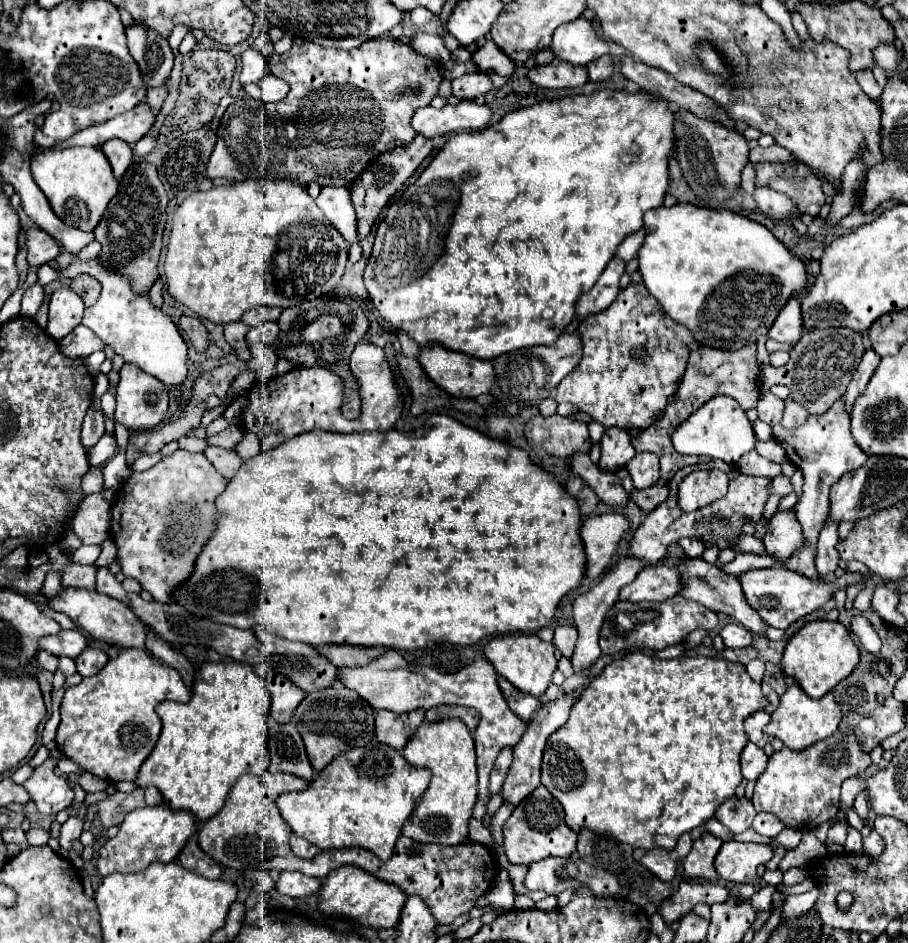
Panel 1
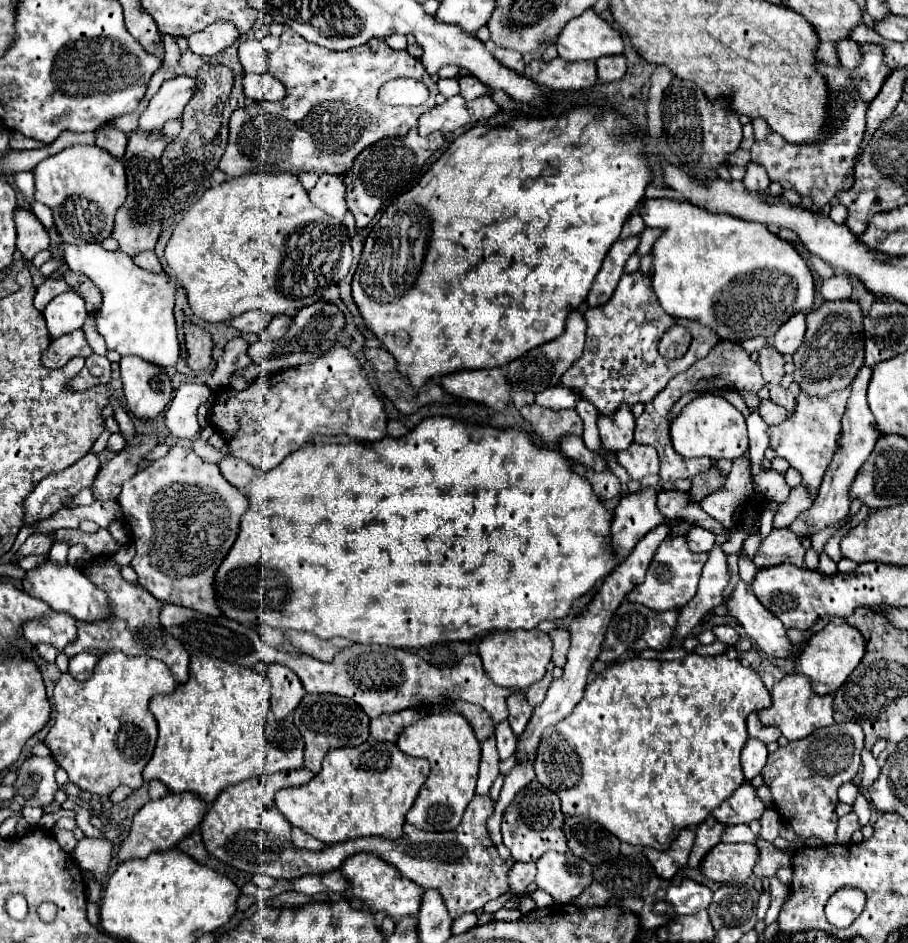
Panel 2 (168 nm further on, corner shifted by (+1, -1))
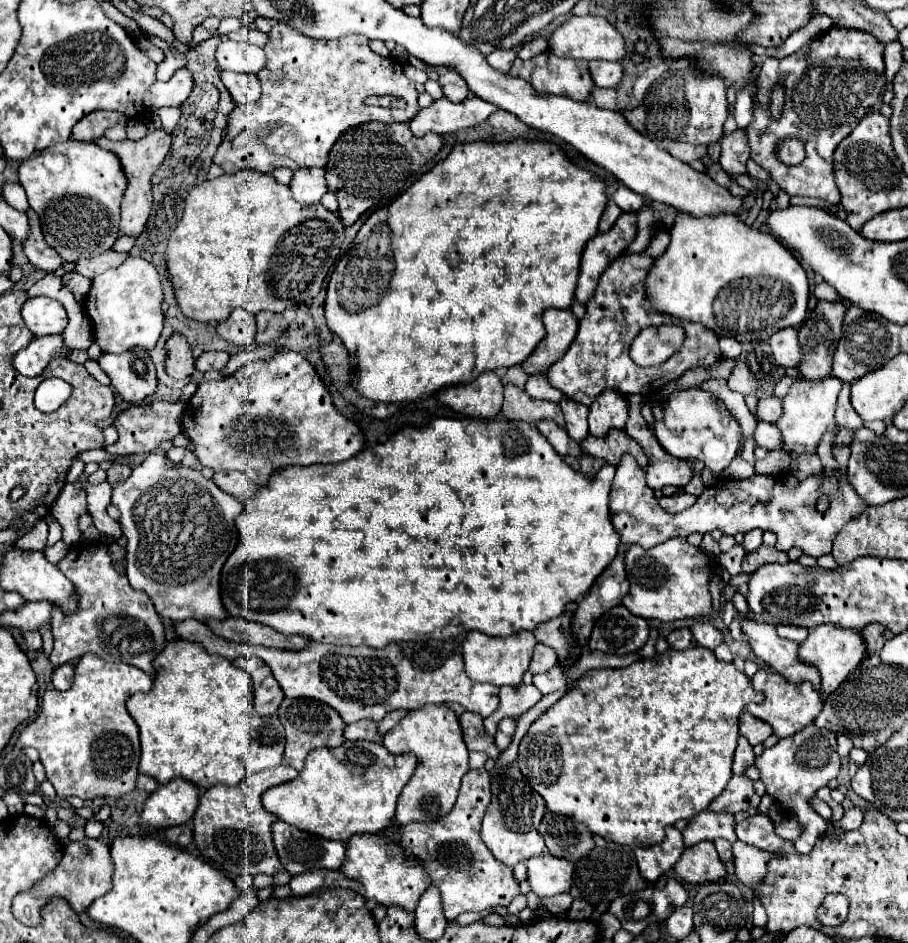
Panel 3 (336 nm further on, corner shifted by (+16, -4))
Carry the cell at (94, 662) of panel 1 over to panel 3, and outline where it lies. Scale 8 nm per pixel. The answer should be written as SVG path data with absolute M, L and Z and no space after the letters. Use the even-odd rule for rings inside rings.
M62 664L52 674L52 684L56 690L68 690L74 678L74 668L70 664Z

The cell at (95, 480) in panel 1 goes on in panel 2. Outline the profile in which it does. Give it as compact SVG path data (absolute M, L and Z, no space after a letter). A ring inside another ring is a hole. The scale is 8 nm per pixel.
M83 489L79 491L75 497L67 502L68 507L75 508L82 505L91 505L93 503L93 495L91 495L91 489Z

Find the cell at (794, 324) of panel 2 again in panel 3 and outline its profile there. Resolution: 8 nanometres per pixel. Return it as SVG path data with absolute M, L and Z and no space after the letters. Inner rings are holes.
M784 328L770 336L768 340L774 360L784 368L794 368L800 364L800 344L798 344L798 332L796 328Z

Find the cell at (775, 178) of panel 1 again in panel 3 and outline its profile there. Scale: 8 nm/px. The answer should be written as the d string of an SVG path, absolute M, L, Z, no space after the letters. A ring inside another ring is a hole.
M832 26L826 36L808 42L804 50L798 50L786 58L768 58L760 66L758 90L754 104L754 118L746 128L750 158L762 166L780 190L790 196L820 198L828 204L840 204L840 192L836 188L832 152L836 144L844 140L856 124L866 116L866 112L880 100L886 86L884 80L884 44L880 44L872 34L860 30L848 30ZM776 82L786 84L786 104L780 120L770 120L768 110L768 88ZM796 138L804 142L806 158L796 164L784 164L776 148L782 140Z

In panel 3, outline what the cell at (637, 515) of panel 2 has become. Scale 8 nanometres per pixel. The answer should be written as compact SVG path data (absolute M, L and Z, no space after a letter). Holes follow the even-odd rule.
M624 456L620 466L616 466L616 476L612 482L610 492L610 520L620 534L624 544L640 544L642 548L652 548L662 544L664 540L676 536L688 536L692 532L708 534L712 530L720 530L722 534L734 536L738 532L750 532L754 528L772 530L778 536L776 548L788 552L790 548L800 548L808 556L824 556L832 550L832 542L836 534L842 530L846 522L854 516L860 516L866 504L856 496L848 480L840 480L840 490L834 498L830 498L830 508L826 514L818 514L814 510L816 500L820 498L820 484L824 476L808 476L798 484L798 488L790 490L784 486L782 478L778 476L762 476L756 474L748 480L730 480L718 482L712 488L706 488L696 504L680 514L668 514L660 508L656 496L646 486L644 470L636 464L632 456Z

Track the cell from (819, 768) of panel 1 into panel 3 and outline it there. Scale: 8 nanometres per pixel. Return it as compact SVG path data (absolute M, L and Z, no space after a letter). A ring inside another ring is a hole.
M810 724L808 728L796 732L790 738L778 740L772 748L766 748L754 762L760 770L760 780L766 786L766 794L774 798L786 818L796 820L802 826L800 836L792 842L796 852L808 854L816 840L824 834L828 822L812 808L810 800L822 786L828 786L832 778L840 772L840 756L836 750L836 732L828 732L826 728L816 728Z

